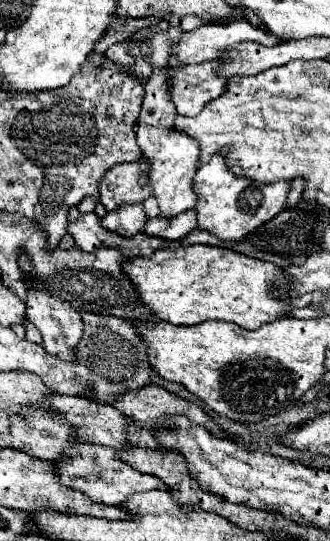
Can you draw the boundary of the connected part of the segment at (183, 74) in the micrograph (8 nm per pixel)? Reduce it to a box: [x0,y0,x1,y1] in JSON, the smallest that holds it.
[168,61,226,117]

